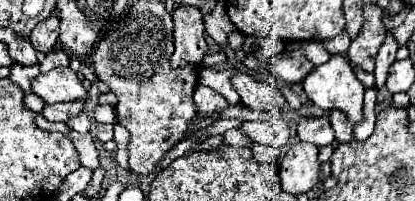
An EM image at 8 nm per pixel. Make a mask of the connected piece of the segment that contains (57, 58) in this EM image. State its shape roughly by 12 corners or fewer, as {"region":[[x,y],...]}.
{"region":[[62,49],[50,51],[40,61],[40,71],[68,67],[70,57]]}

